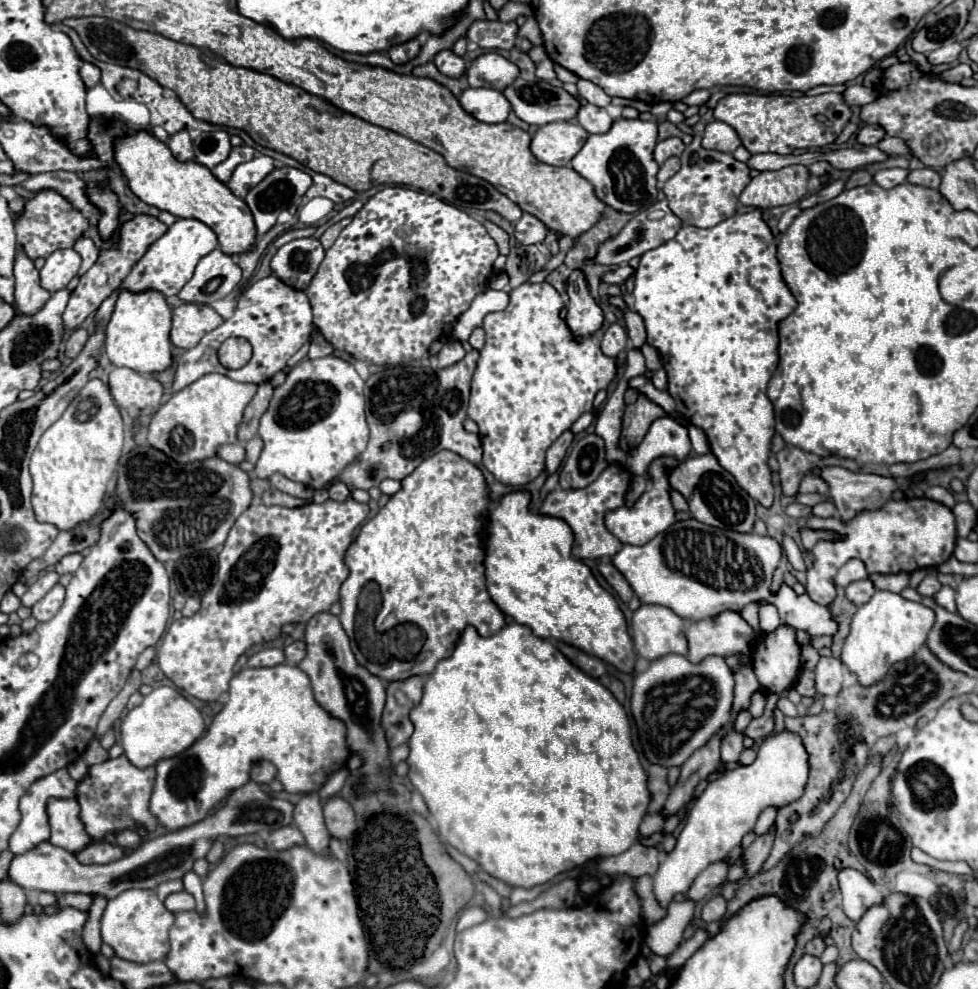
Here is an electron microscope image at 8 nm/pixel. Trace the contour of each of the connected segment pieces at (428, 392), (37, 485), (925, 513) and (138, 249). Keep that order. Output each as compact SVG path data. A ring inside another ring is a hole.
M471 350L465 354L463 360L455 362L453 366L433 370L433 368L415 368L415 366L393 366L385 368L377 374L371 374L369 380L365 382L365 400L367 400L367 424L371 430L369 446L367 450L355 460L355 464L349 464L343 474L339 474L337 480L349 484L351 490L363 488L369 490L373 486L379 486L381 480L393 478L393 480L403 480L403 476L411 474L427 456L433 456L435 452L447 448L469 462L477 464L479 462L479 438L475 434L469 434L463 430L463 420L467 416L467 400L469 400L469 384L471 376L475 372L479 352Z
M99 378L89 380L77 396L71 400L63 416L45 430L41 436L29 464L33 482L32 508L39 522L55 524L59 530L71 530L75 524L89 520L101 506L107 494L107 484L117 468L119 456L123 454L123 420L121 412L115 406L109 388Z
M903 498L903 500L889 500L887 504L883 504L879 510L867 510L861 512L859 516L855 516L855 520L849 522L841 522L837 518L817 518L811 516L807 520L807 528L811 530L831 530L835 534L839 534L839 540L821 540L821 544L817 544L813 548L813 566L807 570L807 594L813 602L825 606L829 602L833 602L835 598L835 584L833 584L833 576L835 572L851 558L859 558L863 560L863 564L867 566L869 574L897 574L897 572L913 572L919 568L927 568L927 566L939 566L945 560L951 558L953 548L955 548L955 516L953 512L929 498Z
M137 214L133 216L131 220L123 222L117 230L119 238L117 238L117 246L115 248L109 248L109 250L101 250L99 252L99 258L97 262L79 278L79 284L77 288L71 292L71 298L69 298L69 304L67 304L67 310L63 312L63 326L65 326L65 332L71 332L75 328L79 328L85 318L89 314L93 314L99 304L111 294L115 292L123 278L127 276L127 272L131 272L131 268L139 262L139 256L143 256L143 252L147 252L147 248L159 238L163 236L163 232L167 232L167 226L155 218L155 216L147 216L147 214Z

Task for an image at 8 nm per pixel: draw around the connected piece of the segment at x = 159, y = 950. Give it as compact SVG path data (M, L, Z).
M131 888L107 902L101 918L101 938L109 944L119 958L131 962L163 960L169 948L169 928L175 922L175 914L169 912L153 890Z

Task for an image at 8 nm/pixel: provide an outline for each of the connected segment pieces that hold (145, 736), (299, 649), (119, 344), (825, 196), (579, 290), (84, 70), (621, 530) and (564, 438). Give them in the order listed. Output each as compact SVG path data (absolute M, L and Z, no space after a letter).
M159 686L143 698L143 702L129 710L121 722L121 746L125 756L137 766L147 768L155 766L163 758L177 756L187 750L199 736L203 736L205 724L201 712L175 688Z
M303 640L293 642L293 644L289 644L285 648L285 660L289 664L299 664L299 660L303 660L303 656L305 656L305 644L303 644Z
M121 290L115 312L105 328L105 354L113 366L133 368L141 374L163 372L173 364L171 358L171 308L165 302L165 296L159 292L133 294Z
M835 180L835 182L827 184L827 186L823 186L817 194L803 198L803 200L799 202L799 208L805 210L805 208L811 208L811 206L815 206L815 204L819 204L819 202L827 202L827 200L839 196L839 192L843 192L843 188L845 188L845 182L843 182L843 180Z
M575 270L567 280L567 294L569 294L569 306L567 306L567 326L575 340L589 338L595 334L603 324L603 312L589 294L587 282L583 272Z
M85 62L85 64L81 66L79 74L81 74L83 82L85 82L85 88L93 88L93 86L97 86L99 80L101 80L101 72L99 72L99 68L97 68L95 64L89 64L89 62Z
M661 456L661 458L655 458L649 468L647 468L647 478L649 478L649 486L641 498L633 504L633 506L621 506L621 508L615 508L615 510L609 510L605 512L605 526L607 530L617 536L623 544L633 544L633 546L643 546L647 544L651 538L655 538L657 534L665 532L669 526L675 524L675 510L671 506L671 498L669 498L669 492L671 492L671 486L669 486L669 478L667 478L667 472L673 470L675 466L679 466L681 462L677 458L669 458L669 456Z
M565 430L565 432L551 444L551 448L547 450L547 472L549 472L549 474L553 474L553 472L559 468L559 464L561 464L563 456L565 456L567 448L571 446L573 438L575 438L573 432L571 432L571 430Z

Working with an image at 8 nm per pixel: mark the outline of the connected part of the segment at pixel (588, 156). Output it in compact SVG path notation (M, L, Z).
M615 120L607 134L591 134L579 154L571 160L585 180L593 184L593 190L601 202L617 212L641 212L657 202L657 170L653 160L653 148L657 144L657 124L645 120Z

